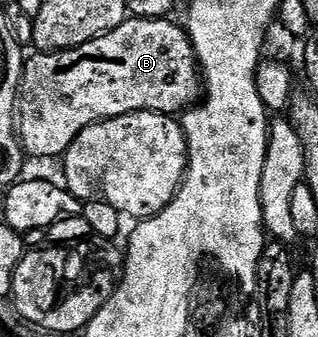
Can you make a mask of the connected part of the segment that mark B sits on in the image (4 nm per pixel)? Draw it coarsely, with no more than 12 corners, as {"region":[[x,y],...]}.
{"region":[[129,17],[25,62],[18,134],[63,156],[135,111],[175,116],[202,95],[192,40]]}

